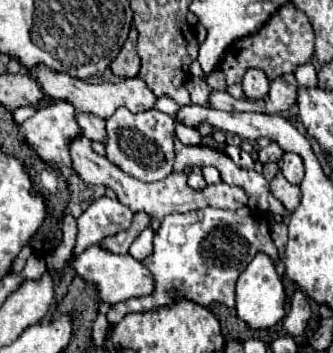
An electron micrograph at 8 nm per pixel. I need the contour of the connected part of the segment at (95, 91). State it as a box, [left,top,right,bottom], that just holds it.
[30,67,156,119]

